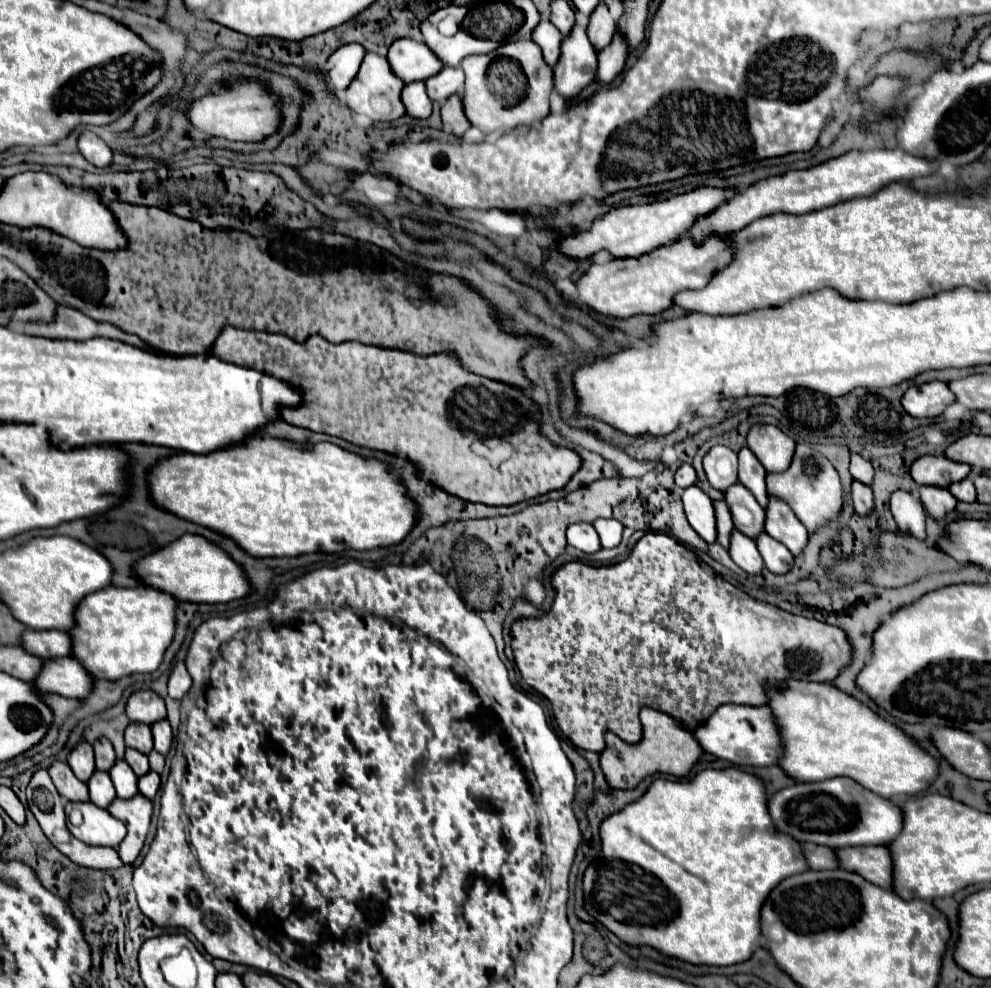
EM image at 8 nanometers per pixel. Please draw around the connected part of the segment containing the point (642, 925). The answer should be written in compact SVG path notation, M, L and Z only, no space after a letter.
M738 768L726 770L702 770L688 782L672 780L654 780L650 788L636 802L624 806L620 812L610 814L600 824L600 854L590 862L582 876L584 886L584 910L590 914L592 922L602 924L606 930L616 934L628 946L650 946L668 958L678 958L694 966L732 966L748 960L752 956L752 946L762 938L760 936L760 908L768 892L784 880L784 876L794 876L794 872L808 870L808 864L800 852L800 846L790 836L784 836L774 830L772 818L768 814L768 798L760 778L746 774Z

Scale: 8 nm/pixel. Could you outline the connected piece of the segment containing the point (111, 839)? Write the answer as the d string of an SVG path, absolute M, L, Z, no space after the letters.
M68 802L66 812L70 812L72 808L78 808L82 812L84 822L80 826L68 824L68 830L84 844L118 848L118 844L124 840L126 836L124 822L116 820L108 810L98 808L92 802Z

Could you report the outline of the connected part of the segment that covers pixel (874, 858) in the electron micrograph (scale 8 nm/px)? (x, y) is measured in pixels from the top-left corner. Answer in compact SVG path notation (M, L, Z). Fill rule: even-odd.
M860 846L860 848L836 848L836 860L840 868L864 876L864 880L880 886L892 886L892 858L886 846Z

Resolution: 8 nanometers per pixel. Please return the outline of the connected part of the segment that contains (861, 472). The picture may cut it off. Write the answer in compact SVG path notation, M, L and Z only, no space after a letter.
M852 454L852 458L850 458L850 474L852 474L856 480L860 480L860 482L870 484L870 482L872 482L872 476L874 476L874 468L872 468L872 464L870 464L868 460L864 460L860 454Z

